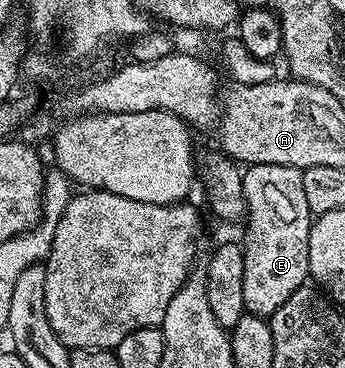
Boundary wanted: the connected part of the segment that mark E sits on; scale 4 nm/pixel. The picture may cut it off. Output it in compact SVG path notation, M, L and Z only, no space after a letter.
M250 165L242 176L248 225L248 238L242 241L242 299L247 312L268 319L309 280L308 244L314 216L306 203L301 170L293 166Z

